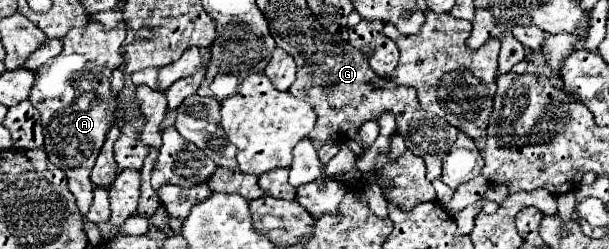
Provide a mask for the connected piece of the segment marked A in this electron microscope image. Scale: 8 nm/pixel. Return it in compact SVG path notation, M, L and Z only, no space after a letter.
M91 19L83 27L71 29L63 39L61 55L49 59L35 73L35 85L29 95L33 107L41 113L41 127L45 135L43 147L49 159L65 171L69 179L69 189L75 195L79 211L83 215L87 215L91 207L95 189L89 173L105 143L107 131L119 119L117 113L109 113L109 101L113 101L111 75L117 67L123 65L123 41L123 27L105 31L103 25L95 19Z

